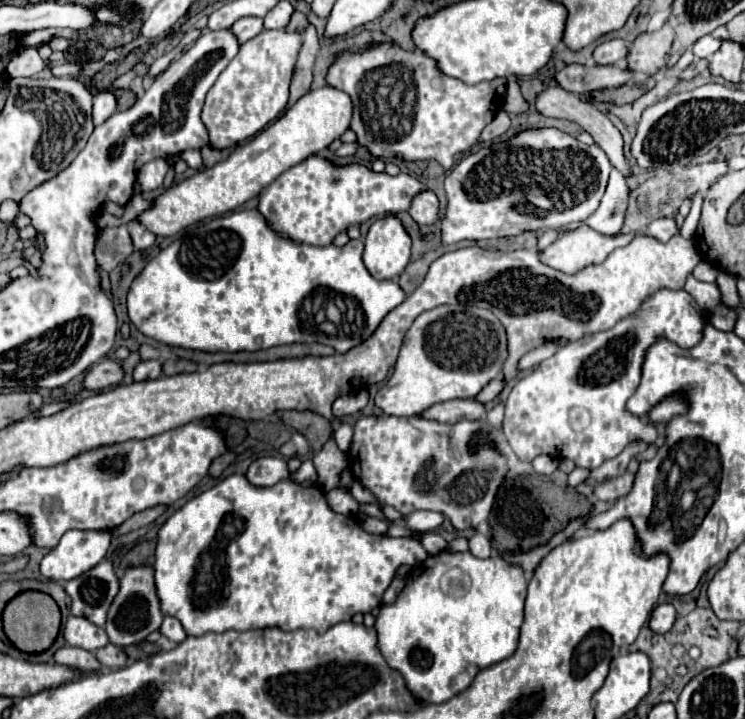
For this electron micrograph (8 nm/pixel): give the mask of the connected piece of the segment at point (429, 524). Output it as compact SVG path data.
M415 511L415 513L409 513L403 517L403 525L409 527L411 531L417 531L417 533L433 531L443 521L445 521L445 517L435 511Z

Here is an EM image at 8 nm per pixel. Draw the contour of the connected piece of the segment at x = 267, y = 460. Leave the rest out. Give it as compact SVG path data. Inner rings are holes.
M259 457L249 465L245 477L255 487L271 487L277 481L287 479L289 469L287 469L287 463L279 457Z

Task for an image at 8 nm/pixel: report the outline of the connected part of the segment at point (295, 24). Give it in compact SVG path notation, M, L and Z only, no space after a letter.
M295 11L293 15L291 15L291 21L289 21L289 25L285 27L287 31L305 31L305 27L309 25L309 21L307 21L307 17L303 15L303 13L299 13L299 11Z

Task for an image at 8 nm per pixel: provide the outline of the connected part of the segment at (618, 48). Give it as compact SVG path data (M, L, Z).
M623 39L603 41L593 51L593 59L597 61L597 65L613 65L613 63L623 61L625 57L627 57L627 45Z

